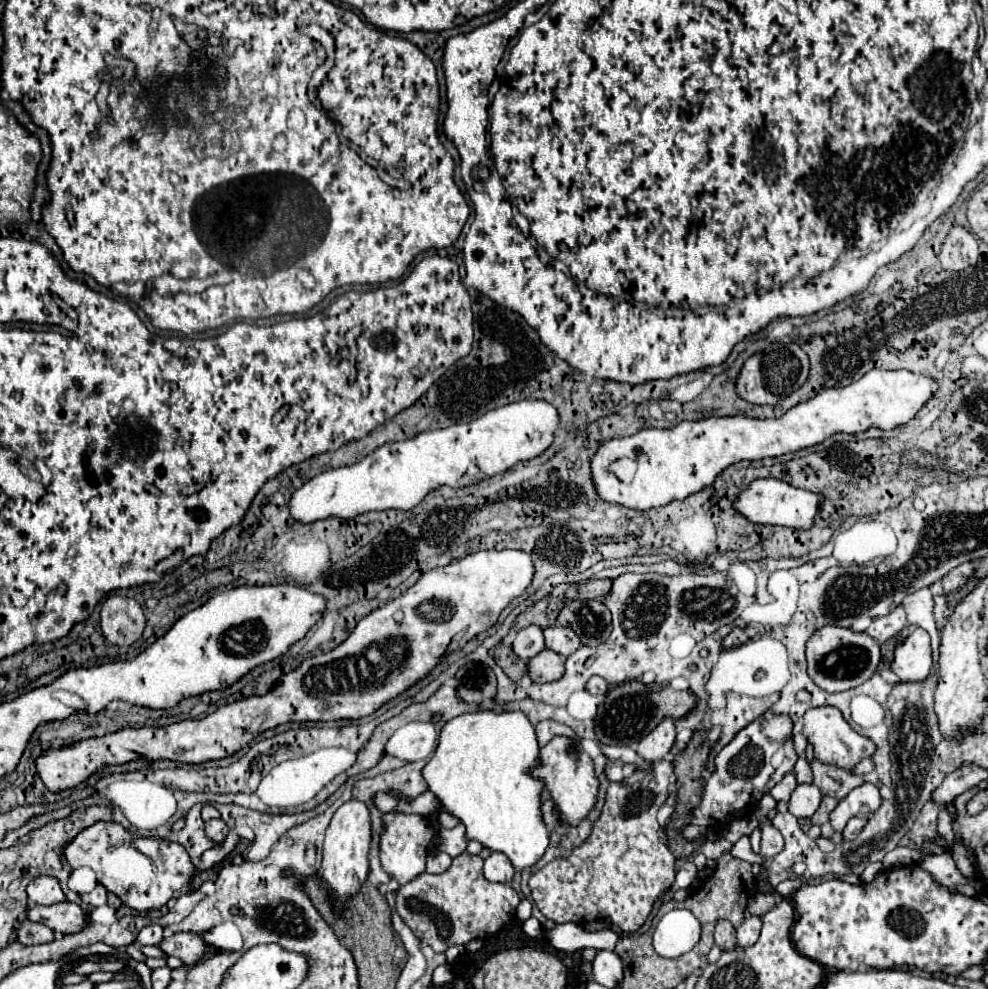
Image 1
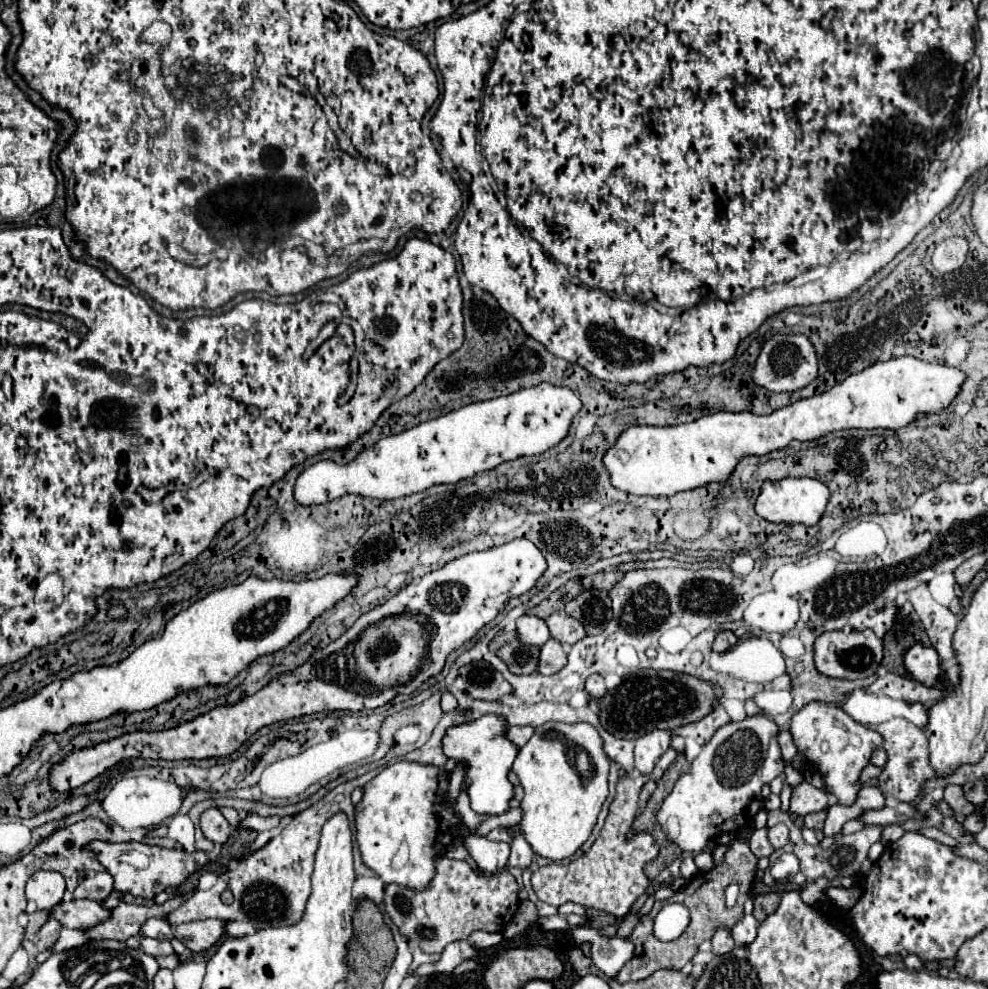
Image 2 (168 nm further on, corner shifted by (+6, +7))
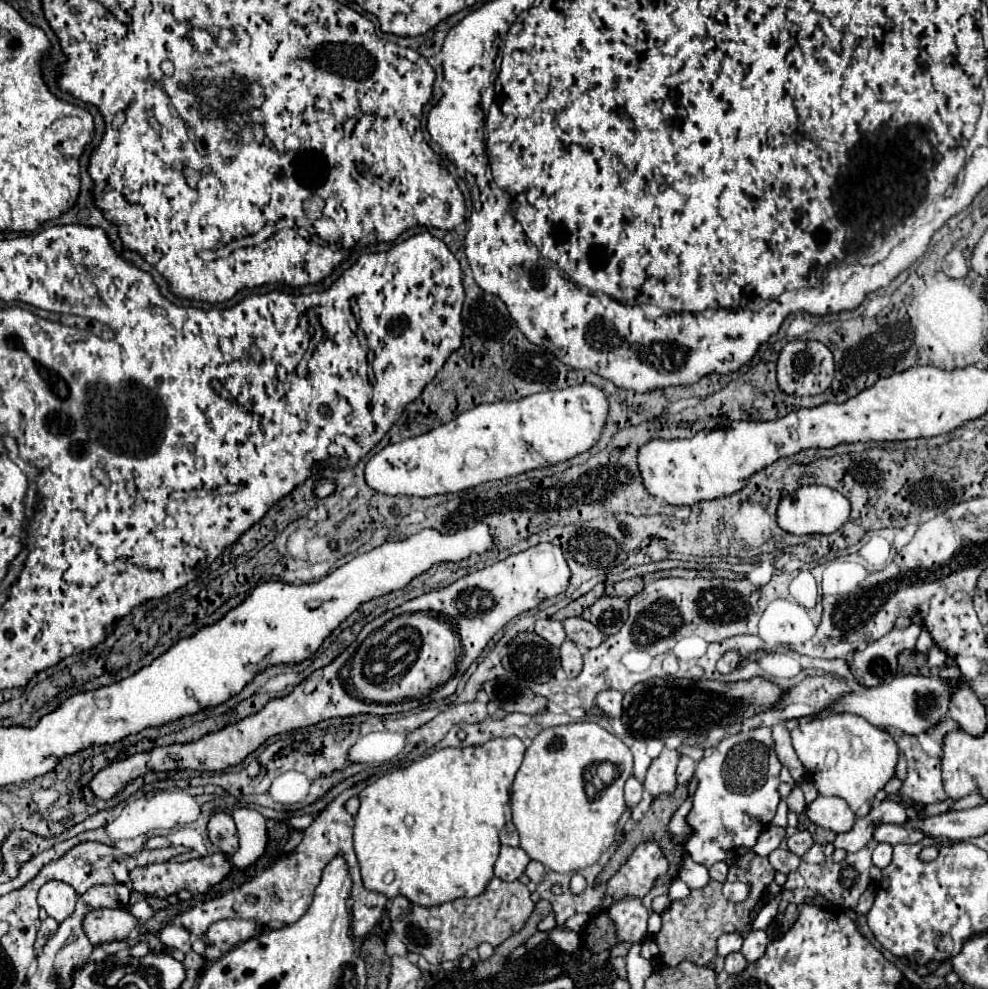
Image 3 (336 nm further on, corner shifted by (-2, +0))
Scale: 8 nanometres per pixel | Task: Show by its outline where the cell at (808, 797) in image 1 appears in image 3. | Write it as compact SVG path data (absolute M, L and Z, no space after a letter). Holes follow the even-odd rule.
M817 796L817 800L811 802L807 816L813 824L821 826L823 830L831 830L835 834L849 832L857 820L857 816L851 812L845 800L827 796Z

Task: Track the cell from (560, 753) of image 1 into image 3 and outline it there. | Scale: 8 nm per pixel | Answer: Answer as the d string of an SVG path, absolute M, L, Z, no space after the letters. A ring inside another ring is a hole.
M573 722L539 732L527 748L513 782L511 810L513 824L521 838L521 848L531 860L561 874L579 872L595 864L615 840L617 822L625 812L623 784L631 776L631 770L631 750L595 722ZM557 744L561 744L561 748L557 748ZM599 762L615 764L619 776L597 800L589 800L585 794L583 770Z

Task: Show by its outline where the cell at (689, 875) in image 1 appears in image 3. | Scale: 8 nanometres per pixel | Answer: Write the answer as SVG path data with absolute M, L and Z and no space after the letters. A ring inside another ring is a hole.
M685 856L679 868L679 878L693 890L693 888L703 888L709 882L709 872L705 866L695 864L689 856Z

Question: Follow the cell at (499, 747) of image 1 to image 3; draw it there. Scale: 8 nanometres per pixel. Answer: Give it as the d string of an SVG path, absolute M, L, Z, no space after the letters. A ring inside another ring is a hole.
M529 862L525 874L531 878L531 882L539 884L539 882L543 882L543 878L545 878L545 868L543 868L543 864L539 864L539 862Z

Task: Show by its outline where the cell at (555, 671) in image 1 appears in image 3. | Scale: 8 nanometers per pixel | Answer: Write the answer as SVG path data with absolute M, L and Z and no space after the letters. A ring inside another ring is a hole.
M565 640L561 646L561 664L569 678L575 678L583 670L583 654L571 640Z

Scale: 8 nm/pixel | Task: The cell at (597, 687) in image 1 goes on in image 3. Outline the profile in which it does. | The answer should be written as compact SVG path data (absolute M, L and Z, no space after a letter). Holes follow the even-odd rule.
M605 690L597 696L597 706L605 712L607 718L621 718L621 700L623 700L621 692Z

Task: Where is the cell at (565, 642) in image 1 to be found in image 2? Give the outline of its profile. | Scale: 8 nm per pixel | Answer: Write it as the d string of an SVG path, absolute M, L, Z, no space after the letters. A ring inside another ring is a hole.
M563 611L553 613L551 617L547 617L545 623L547 623L547 627L549 627L551 637L557 639L559 643L573 645L573 643L577 643L579 639L585 637L585 629L583 629L583 625L581 625L577 619L565 615Z

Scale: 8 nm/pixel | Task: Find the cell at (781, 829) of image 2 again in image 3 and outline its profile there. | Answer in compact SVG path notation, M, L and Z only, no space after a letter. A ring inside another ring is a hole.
M803 830L803 832L795 832L793 836L789 836L787 844L789 844L791 852L795 852L797 856L803 856L813 846L813 838L811 838L809 830Z

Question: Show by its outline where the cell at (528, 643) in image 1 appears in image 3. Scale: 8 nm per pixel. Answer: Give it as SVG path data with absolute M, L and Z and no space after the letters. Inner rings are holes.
M551 618L537 620L537 622L535 622L535 632L537 632L539 636L543 636L543 638L545 638L549 644L553 644L553 646L561 646L561 644L565 642L565 638L567 638L563 624L557 622L557 620L551 620Z

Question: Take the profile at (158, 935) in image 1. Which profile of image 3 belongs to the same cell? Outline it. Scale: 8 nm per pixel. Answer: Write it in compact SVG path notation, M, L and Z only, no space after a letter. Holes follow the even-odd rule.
M165 926L161 932L159 932L159 938L161 942L165 942L167 946L171 948L177 948L181 952L191 952L191 940L189 940L189 932L183 928L183 926Z

